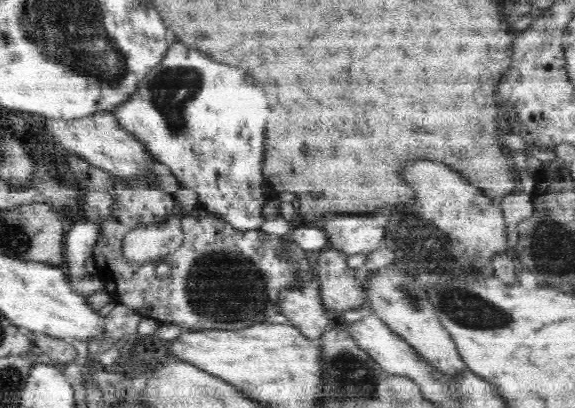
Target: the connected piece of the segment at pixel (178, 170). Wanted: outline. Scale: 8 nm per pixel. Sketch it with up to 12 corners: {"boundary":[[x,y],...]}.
{"boundary":[[182,43],[111,111],[199,204],[259,229],[270,107]]}

